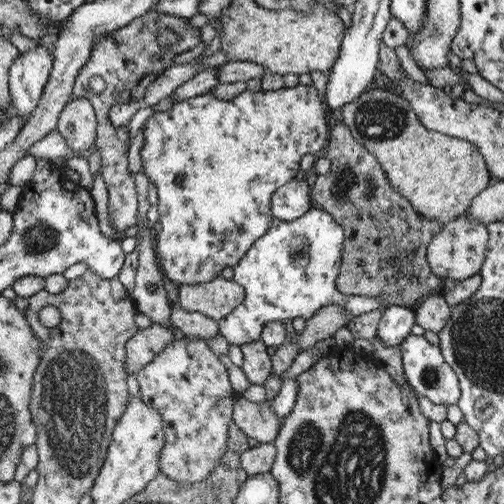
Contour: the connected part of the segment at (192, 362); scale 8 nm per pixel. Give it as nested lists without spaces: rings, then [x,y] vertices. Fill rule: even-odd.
[[[175,340],[161,354],[157,354],[145,368],[137,372],[139,396],[145,406],[157,410],[161,414],[161,422],[165,422],[165,448],[161,452],[161,474],[167,474],[171,480],[195,484],[211,474],[217,466],[217,460],[225,452],[227,440],[227,424],[231,420],[231,402],[233,390],[227,380],[225,366],[217,360],[217,356],[205,346],[203,340]]]

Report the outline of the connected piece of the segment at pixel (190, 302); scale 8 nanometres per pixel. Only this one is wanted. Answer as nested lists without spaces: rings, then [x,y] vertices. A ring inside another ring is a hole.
[[[221,276],[199,286],[179,286],[177,304],[187,312],[201,312],[213,320],[223,320],[245,300],[245,288]]]

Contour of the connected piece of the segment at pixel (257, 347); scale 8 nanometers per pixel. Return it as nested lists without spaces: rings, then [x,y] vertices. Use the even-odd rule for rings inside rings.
[[[261,340],[241,346],[241,352],[243,352],[241,370],[249,384],[255,384],[261,388],[265,386],[265,380],[271,376],[271,358],[265,354],[265,348],[267,346]]]

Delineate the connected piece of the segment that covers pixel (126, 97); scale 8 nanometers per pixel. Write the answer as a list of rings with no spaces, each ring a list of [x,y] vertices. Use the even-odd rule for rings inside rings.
[[[151,12],[151,24],[149,24],[149,32],[151,32],[151,66],[141,66],[137,72],[135,68],[135,46],[133,44],[127,44],[127,42],[119,42],[111,32],[111,34],[101,34],[95,38],[93,42],[93,48],[91,48],[91,56],[89,60],[85,62],[85,66],[79,70],[79,74],[75,76],[75,82],[73,82],[73,92],[71,92],[71,100],[81,100],[81,98],[87,98],[95,110],[95,118],[97,118],[97,146],[95,146],[95,154],[101,156],[101,166],[99,166],[99,176],[101,180],[105,182],[105,190],[107,190],[107,222],[109,222],[109,228],[113,230],[113,238],[121,232],[125,232],[127,228],[133,228],[135,220],[137,220],[137,202],[135,202],[135,190],[133,190],[133,174],[129,174],[129,160],[127,160],[127,154],[129,154],[129,122],[127,124],[121,124],[117,130],[113,130],[111,126],[111,120],[109,120],[109,112],[113,106],[117,104],[129,104],[129,102],[135,102],[139,98],[143,98],[143,92],[139,94],[129,94],[129,90],[139,84],[137,80],[145,74],[149,78],[149,82],[159,76],[161,72],[169,70],[173,66],[173,60],[195,48],[197,42],[201,40],[201,34],[199,34],[199,28],[193,28],[189,24],[189,20],[185,18],[175,18],[173,14],[157,14],[157,12]],[[157,28],[167,28],[167,30],[173,30],[173,32],[179,32],[181,40],[179,44],[163,50],[159,48],[159,42],[157,42],[157,36],[153,36],[157,32]]]

